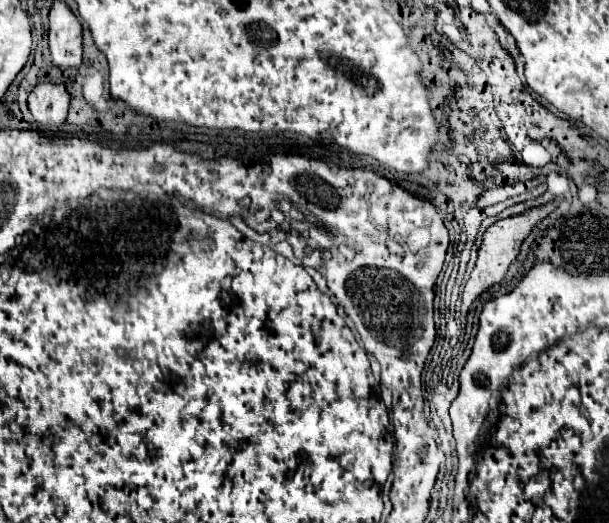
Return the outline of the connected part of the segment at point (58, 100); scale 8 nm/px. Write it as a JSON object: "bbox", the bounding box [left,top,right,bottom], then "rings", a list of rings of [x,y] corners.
{"bbox":[28,82,70,130],"rings":[[[42,82],[28,96],[28,108],[34,116],[34,122],[42,130],[58,130],[68,112],[70,94],[62,84]]]}

